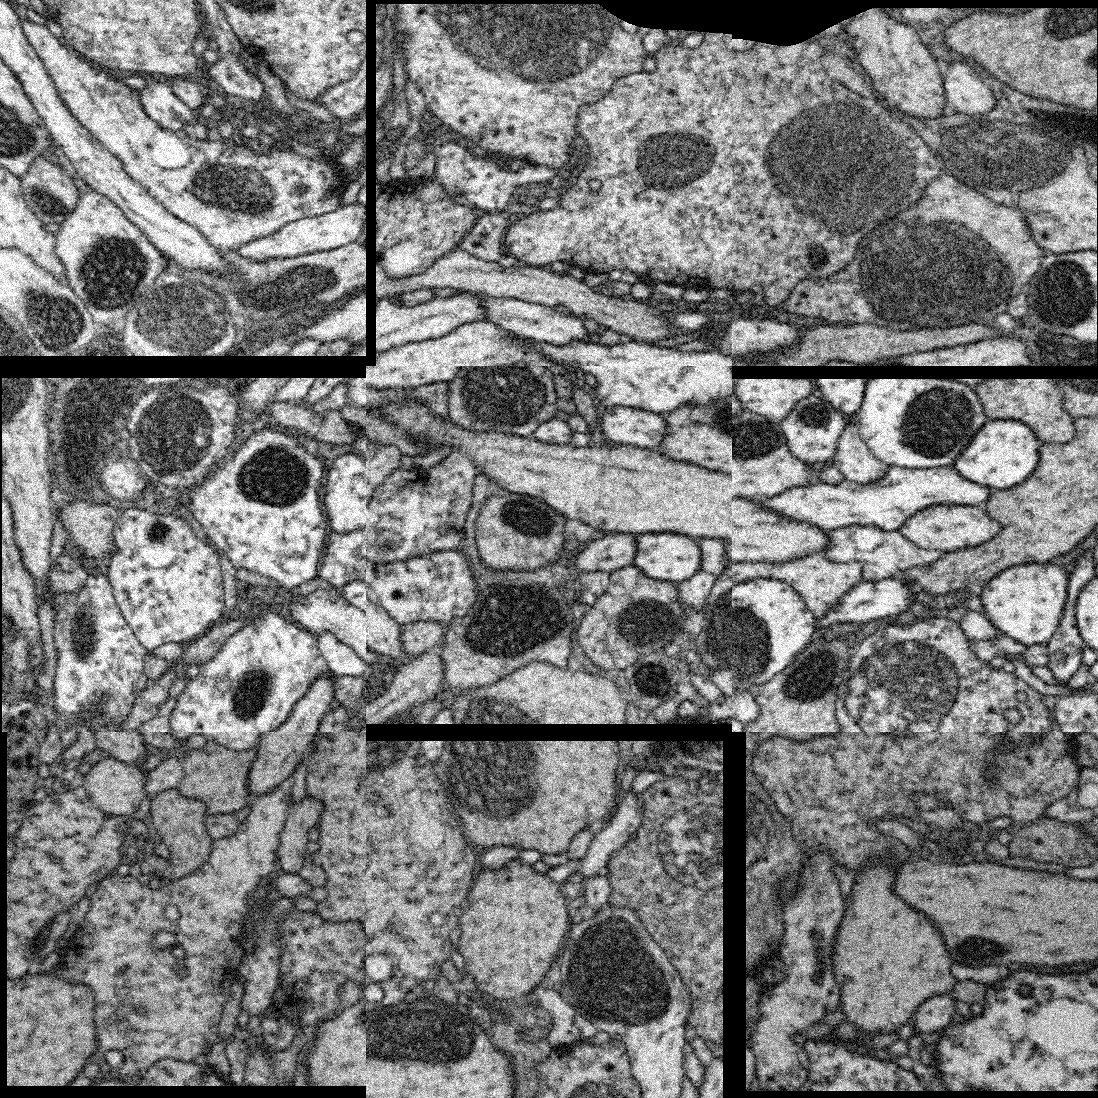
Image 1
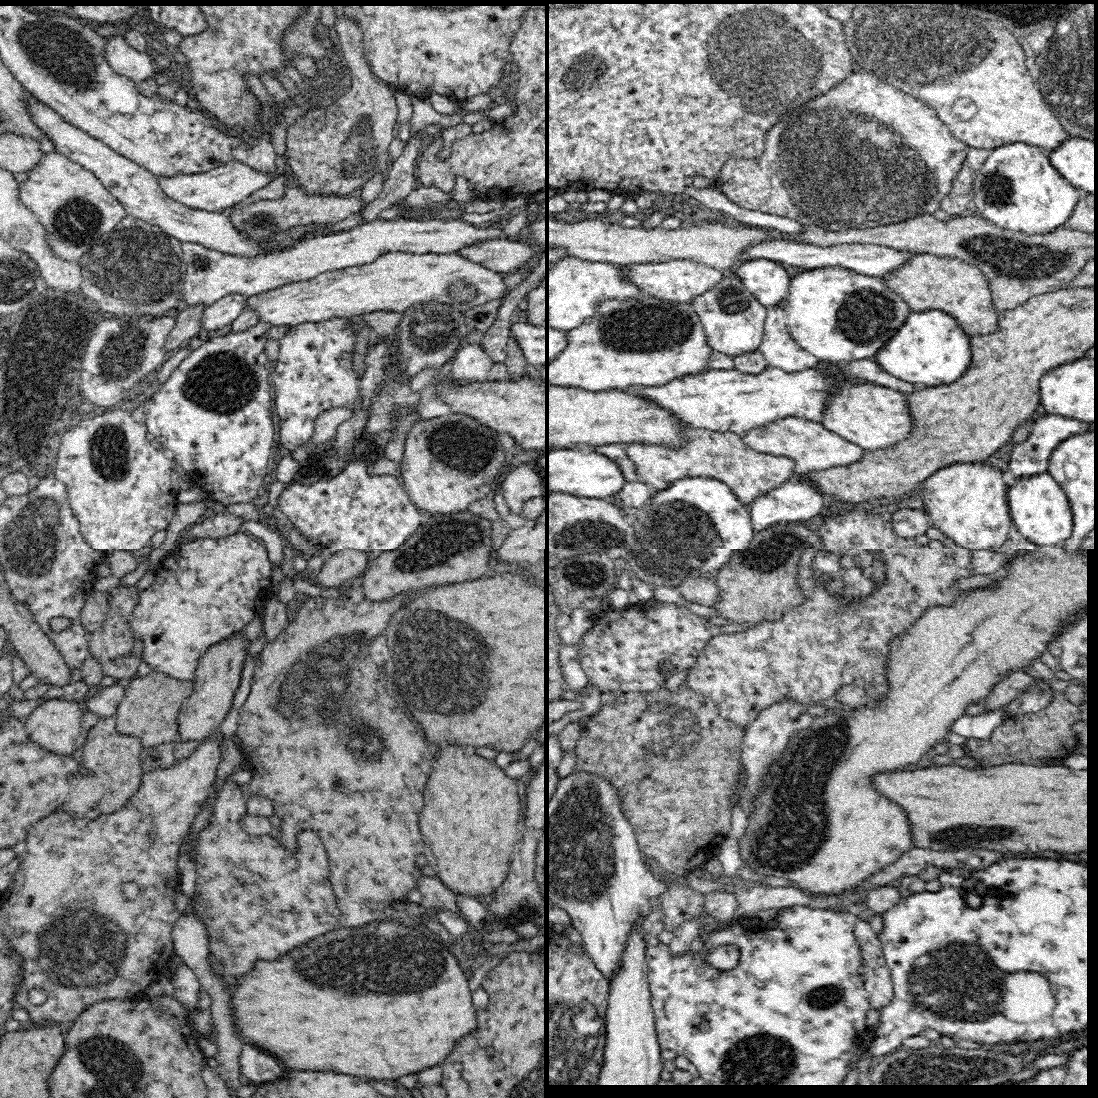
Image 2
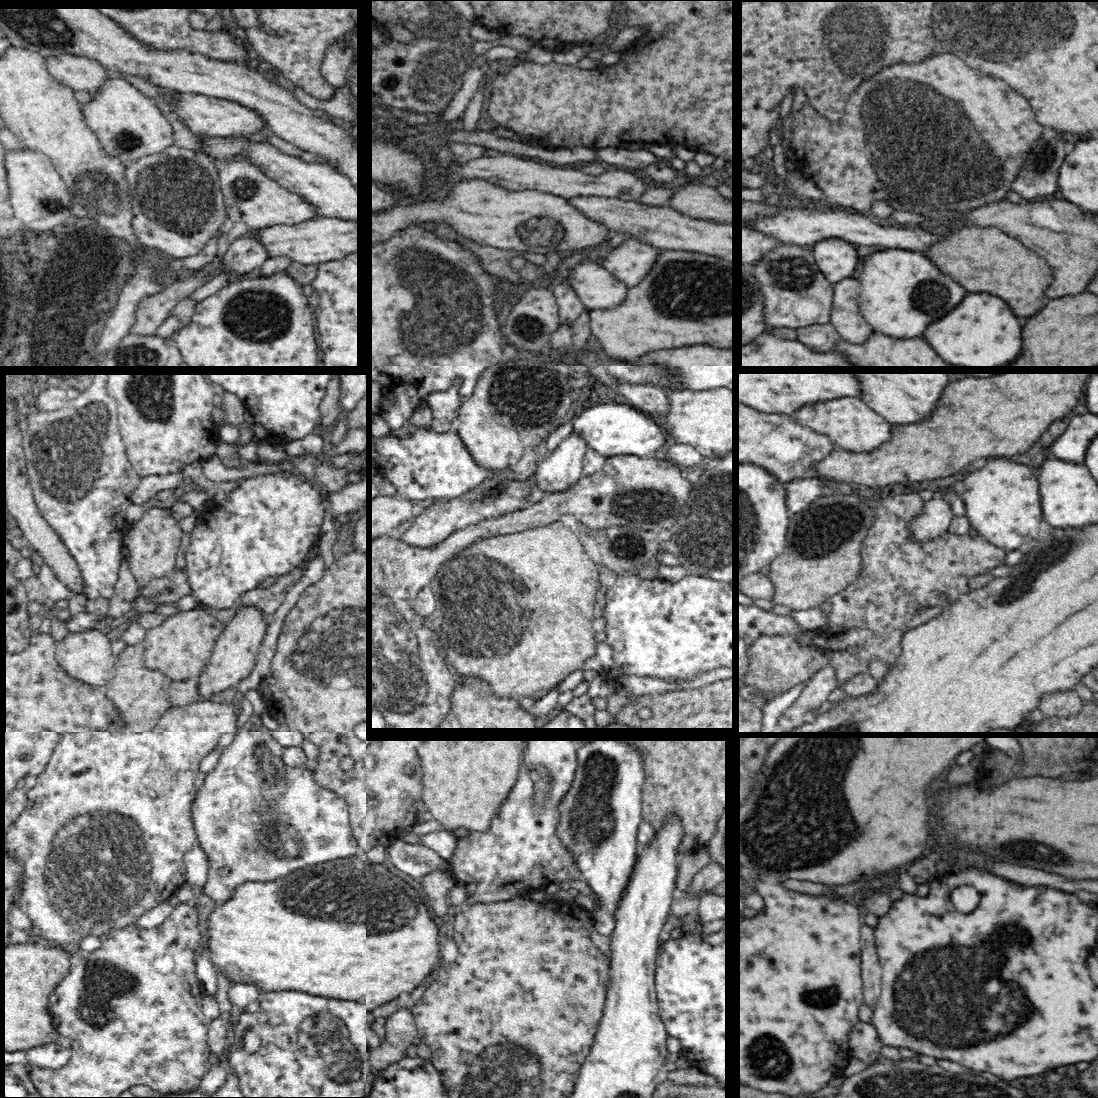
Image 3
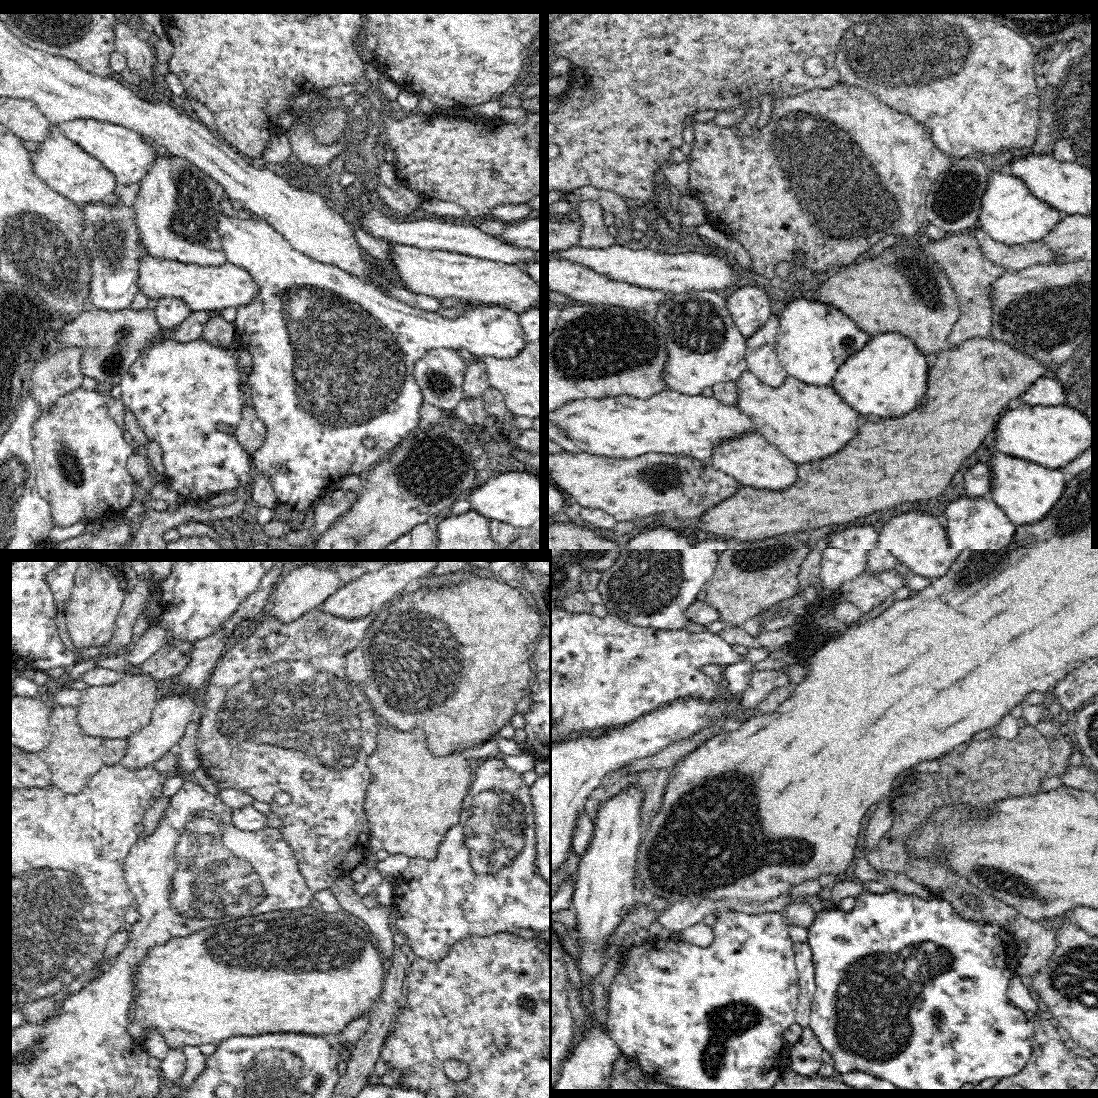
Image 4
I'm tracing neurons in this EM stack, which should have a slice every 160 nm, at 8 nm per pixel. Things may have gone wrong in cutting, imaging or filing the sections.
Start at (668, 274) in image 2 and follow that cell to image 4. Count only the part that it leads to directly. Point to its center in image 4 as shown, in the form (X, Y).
(582, 285)

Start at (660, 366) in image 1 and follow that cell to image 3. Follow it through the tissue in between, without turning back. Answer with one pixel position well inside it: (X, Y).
(628, 261)

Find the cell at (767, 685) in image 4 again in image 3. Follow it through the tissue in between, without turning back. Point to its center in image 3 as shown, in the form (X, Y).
(816, 692)

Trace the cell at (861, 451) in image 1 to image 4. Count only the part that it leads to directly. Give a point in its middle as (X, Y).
(761, 354)

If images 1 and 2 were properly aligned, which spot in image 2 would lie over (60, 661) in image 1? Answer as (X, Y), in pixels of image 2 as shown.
(11, 577)

